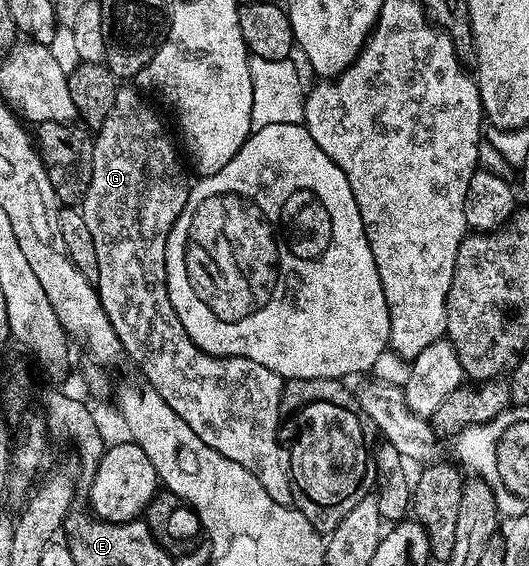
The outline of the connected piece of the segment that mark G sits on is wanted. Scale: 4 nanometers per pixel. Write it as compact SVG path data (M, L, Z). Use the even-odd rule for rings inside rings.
M129 86L116 87L112 111L94 135L93 180L89 180L89 192L81 203L86 227L97 250L99 299L109 316L109 324L113 324L113 332L117 332L121 340L123 354L131 357L136 368L147 377L144 378L146 385L156 390L161 400L165 400L165 404L169 404L169 408L173 408L173 412L177 412L177 416L181 416L181 420L185 420L209 448L253 472L261 488L265 488L277 504L290 506L291 476L281 445L281 414L277 409L281 404L284 379L265 368L265 364L253 360L206 354L189 340L181 320L177 320L177 312L173 312L169 300L165 248L169 232L177 216L181 216L181 208L185 208L192 183L187 182L187 174L179 163L180 151L177 146L175 151L162 120L143 98L145 96L136 87Z

